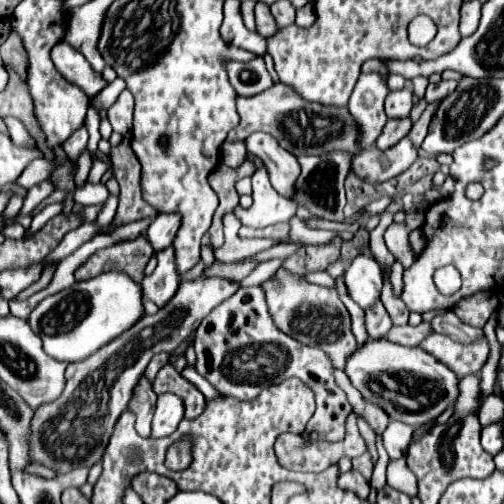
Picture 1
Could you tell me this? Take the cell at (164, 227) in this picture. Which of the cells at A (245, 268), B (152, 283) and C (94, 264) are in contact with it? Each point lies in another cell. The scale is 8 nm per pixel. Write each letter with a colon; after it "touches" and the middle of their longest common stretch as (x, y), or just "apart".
A: apart
B: touches (162, 248)
C: touches (149, 242)

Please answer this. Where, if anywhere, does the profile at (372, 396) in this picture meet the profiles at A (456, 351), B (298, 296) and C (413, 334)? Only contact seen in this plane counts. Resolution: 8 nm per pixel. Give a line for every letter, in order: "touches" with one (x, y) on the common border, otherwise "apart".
A: touches (440, 361)
B: touches (349, 356)
C: touches (398, 343)

